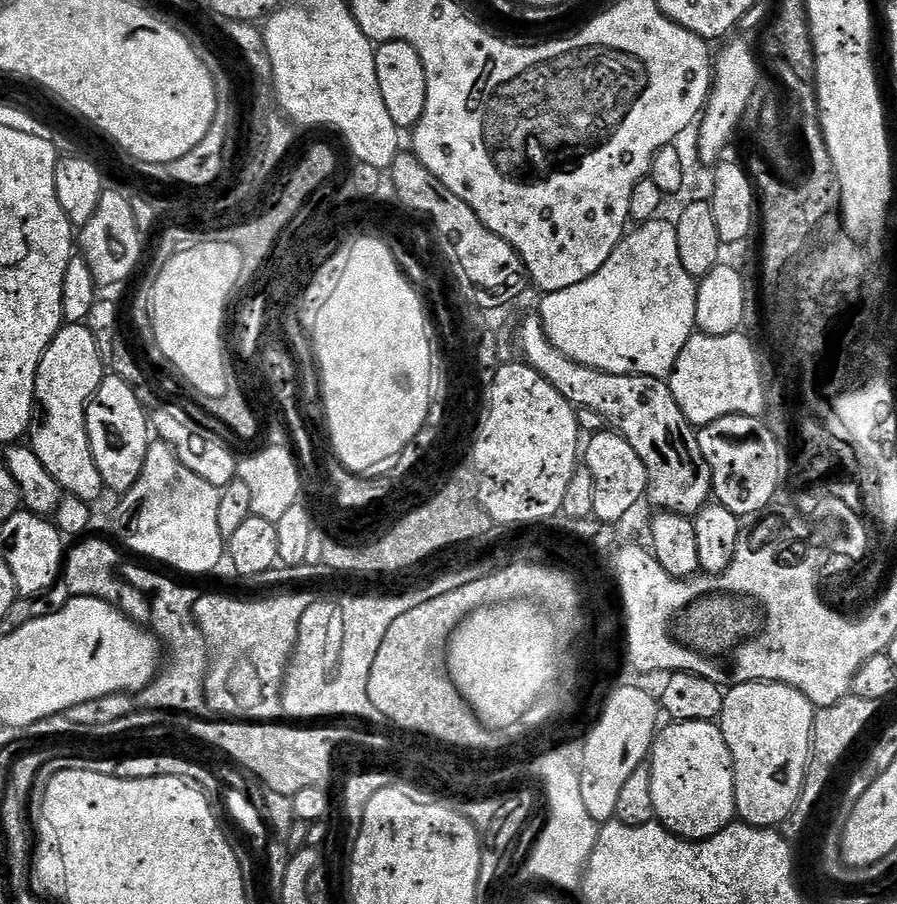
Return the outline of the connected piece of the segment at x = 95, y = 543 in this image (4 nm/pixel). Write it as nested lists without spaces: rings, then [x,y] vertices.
[[[91,536],[73,543],[76,545],[73,548],[71,545],[67,549],[62,569],[62,581],[69,586],[70,596],[98,598],[108,604],[113,604],[126,616],[133,618],[147,617],[150,613],[148,596],[142,594],[142,590],[138,590],[124,577],[122,559],[120,560],[121,549],[111,539],[109,539],[110,541],[99,540],[98,537]]]

